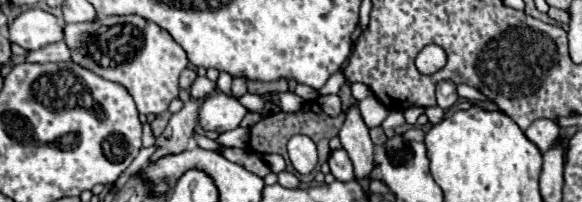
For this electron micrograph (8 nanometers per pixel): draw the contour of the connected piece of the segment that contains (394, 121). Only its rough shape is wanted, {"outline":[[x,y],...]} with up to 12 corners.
{"outline":[[390,112],[382,122],[382,130],[392,134],[406,124],[402,112]]}

